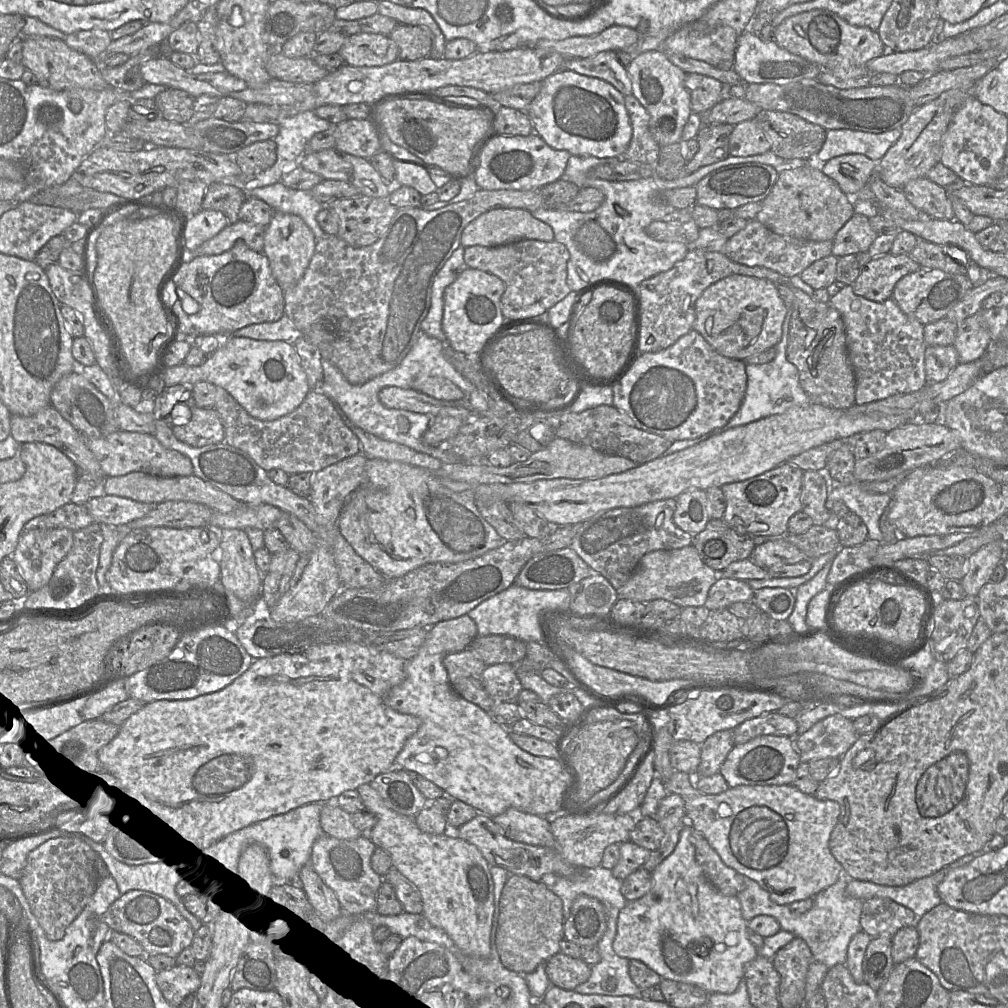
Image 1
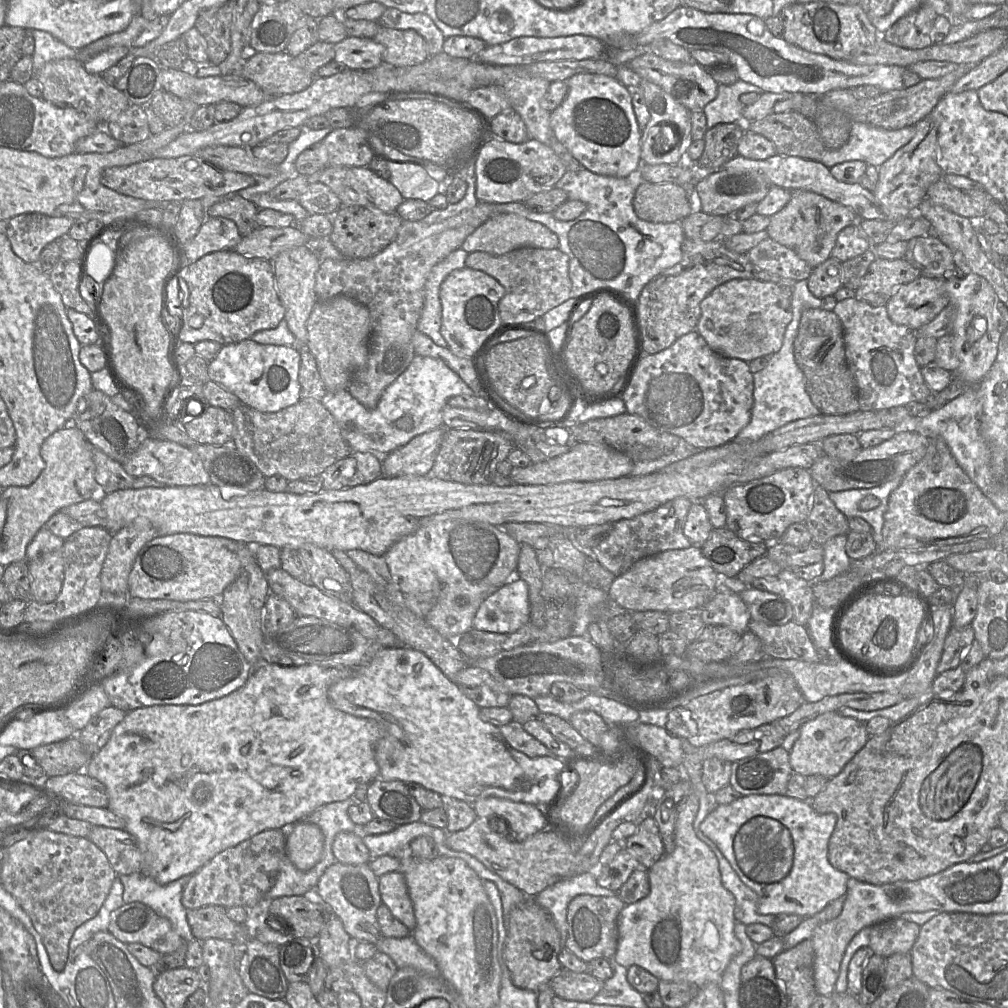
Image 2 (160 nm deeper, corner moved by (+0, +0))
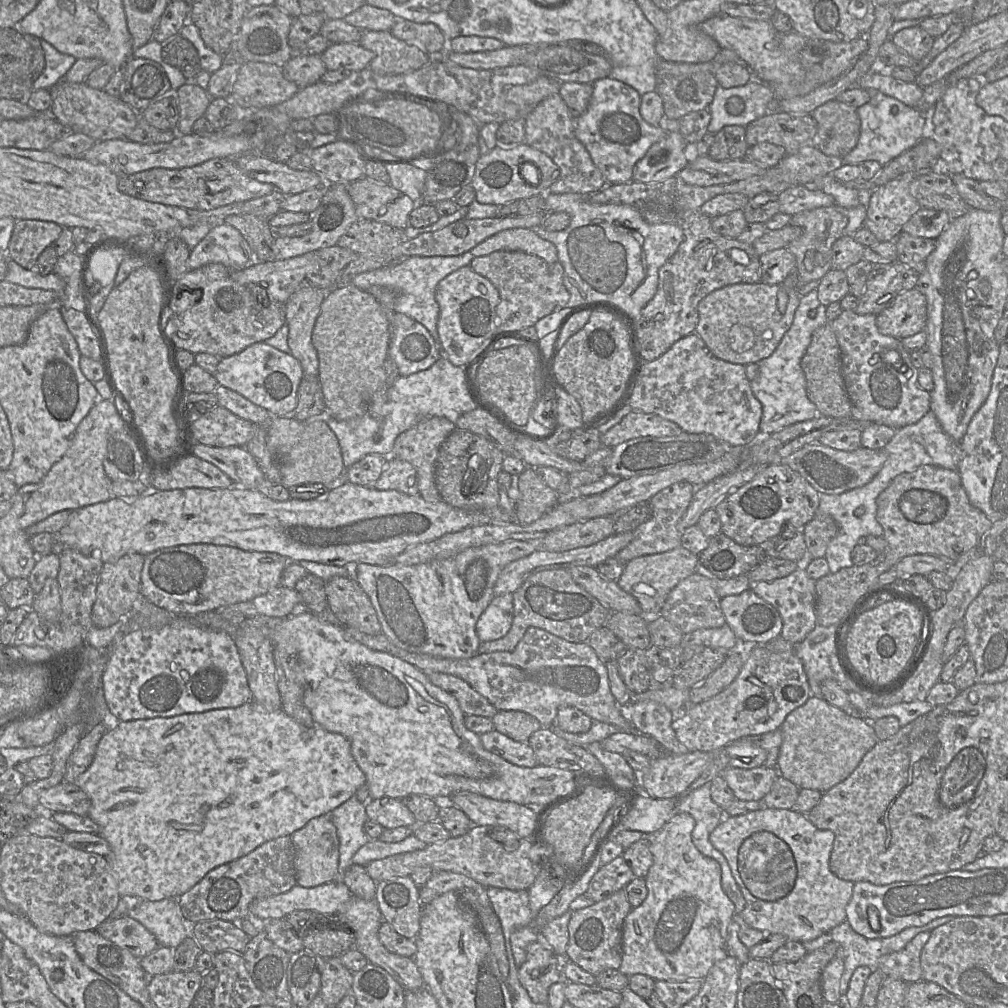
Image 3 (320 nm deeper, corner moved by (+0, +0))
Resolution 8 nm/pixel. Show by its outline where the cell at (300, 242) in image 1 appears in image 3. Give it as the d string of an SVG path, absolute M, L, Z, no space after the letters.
M304 286L291 294L284 305L289 327L288 346L307 376L319 374L319 358L312 343L312 332L328 291Z

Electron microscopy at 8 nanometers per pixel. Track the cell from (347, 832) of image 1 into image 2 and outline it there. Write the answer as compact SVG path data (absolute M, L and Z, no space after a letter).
M340 832L332 844L337 862L343 864L369 864L372 860L369 850L359 832Z

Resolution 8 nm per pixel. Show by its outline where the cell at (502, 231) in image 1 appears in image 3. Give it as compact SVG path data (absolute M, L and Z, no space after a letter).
M528 228L503 230L475 246L474 257L486 256L495 251L521 251L536 255L549 263L558 261L557 248Z

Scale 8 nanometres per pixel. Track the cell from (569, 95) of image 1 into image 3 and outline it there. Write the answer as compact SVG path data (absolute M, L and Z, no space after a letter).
M610 77L599 79L592 86L593 92L586 111L574 119L575 136L589 152L606 183L633 181L636 163L664 136L665 131L660 126L648 124L641 117L641 95L634 88Z

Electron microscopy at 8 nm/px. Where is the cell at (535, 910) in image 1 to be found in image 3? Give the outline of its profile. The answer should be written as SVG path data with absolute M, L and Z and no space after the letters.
M538 941L528 946L527 958L518 968L518 976L535 1003L548 1003L550 986L566 980L560 956L548 945Z

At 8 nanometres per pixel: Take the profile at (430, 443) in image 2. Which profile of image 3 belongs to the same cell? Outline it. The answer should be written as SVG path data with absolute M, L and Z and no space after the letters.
M390 456L378 480L371 485L378 490L397 490L409 495L418 494L418 475L415 467Z

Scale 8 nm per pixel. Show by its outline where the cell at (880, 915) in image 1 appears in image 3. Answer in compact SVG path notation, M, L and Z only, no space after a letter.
M930 931L920 932L900 951L882 956L877 968L885 975L906 983L922 980L920 954L930 938Z

